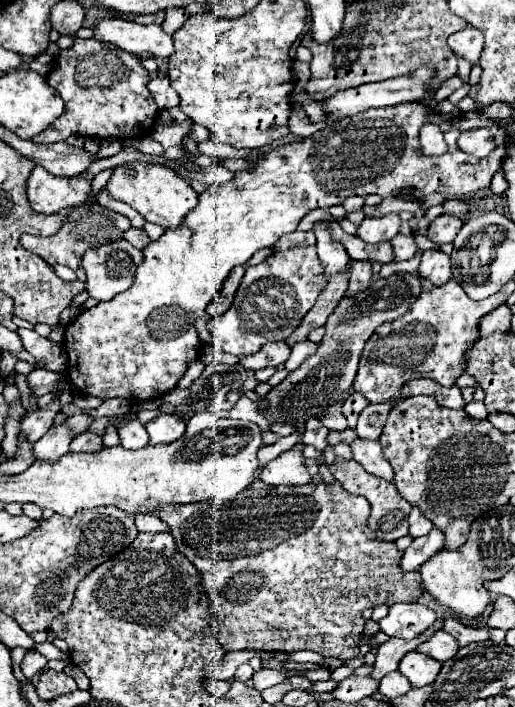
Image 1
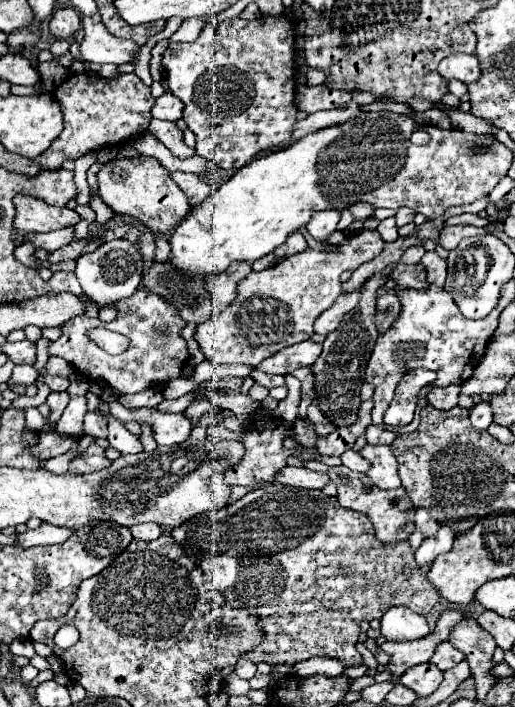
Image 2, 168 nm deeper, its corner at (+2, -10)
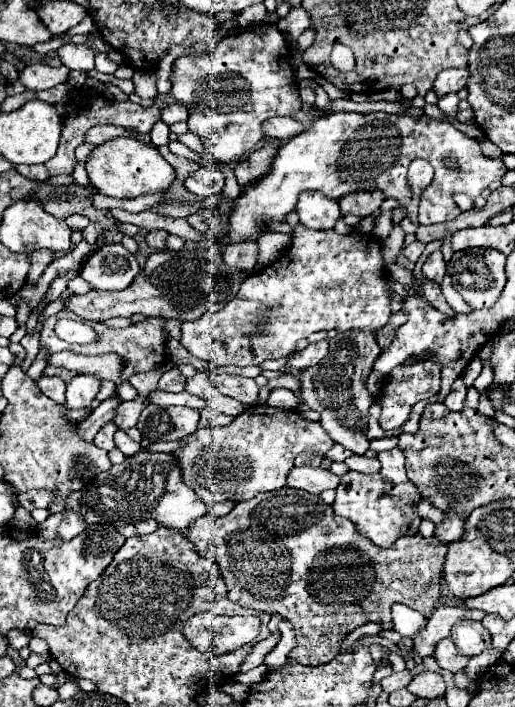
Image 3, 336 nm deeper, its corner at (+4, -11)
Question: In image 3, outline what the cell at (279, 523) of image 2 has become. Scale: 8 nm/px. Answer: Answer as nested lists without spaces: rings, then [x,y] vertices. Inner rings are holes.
[[[280,489],[276,493],[260,493],[250,501],[236,503],[224,517],[214,519],[202,515],[188,527],[188,539],[196,545],[200,557],[212,557],[220,563],[230,601],[240,601],[240,605],[252,609],[264,609],[264,613],[280,613],[284,621],[294,625],[298,647],[288,659],[302,665],[318,667],[330,663],[340,653],[346,635],[360,625],[380,623],[384,631],[390,631],[390,607],[394,603],[404,603],[428,619],[440,597],[440,571],[446,555],[446,545],[440,543],[440,539],[412,535],[398,539],[394,547],[382,549],[360,535],[352,521],[338,517],[318,495],[306,491]]]

